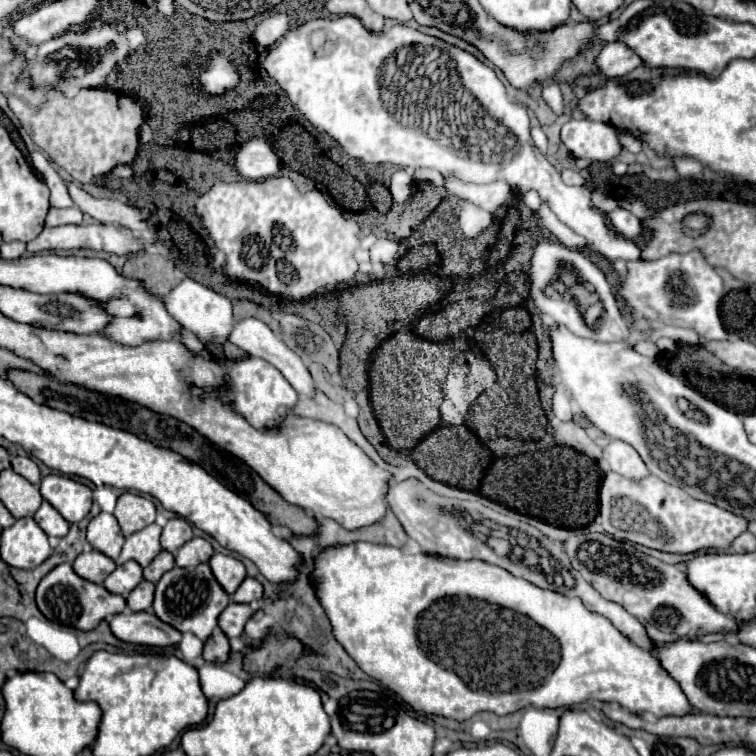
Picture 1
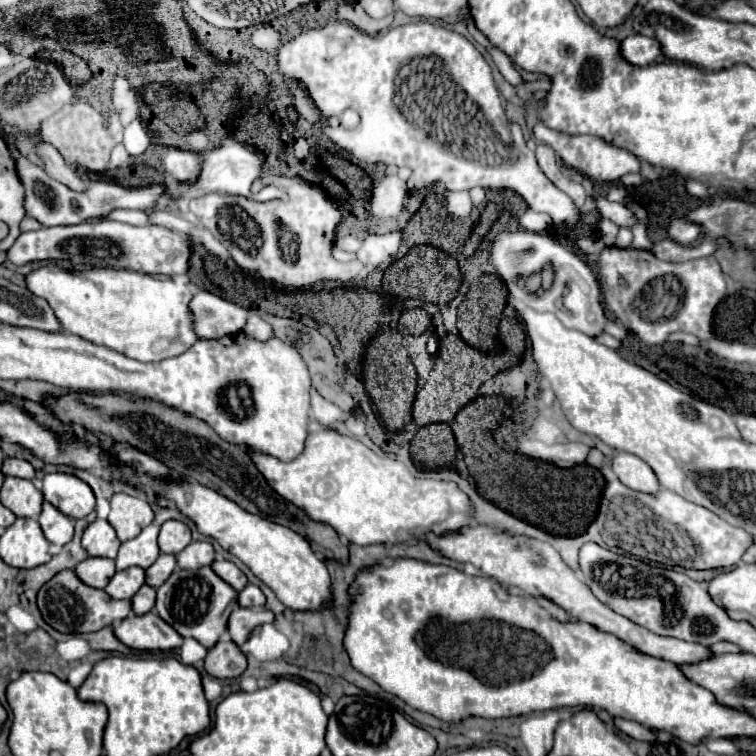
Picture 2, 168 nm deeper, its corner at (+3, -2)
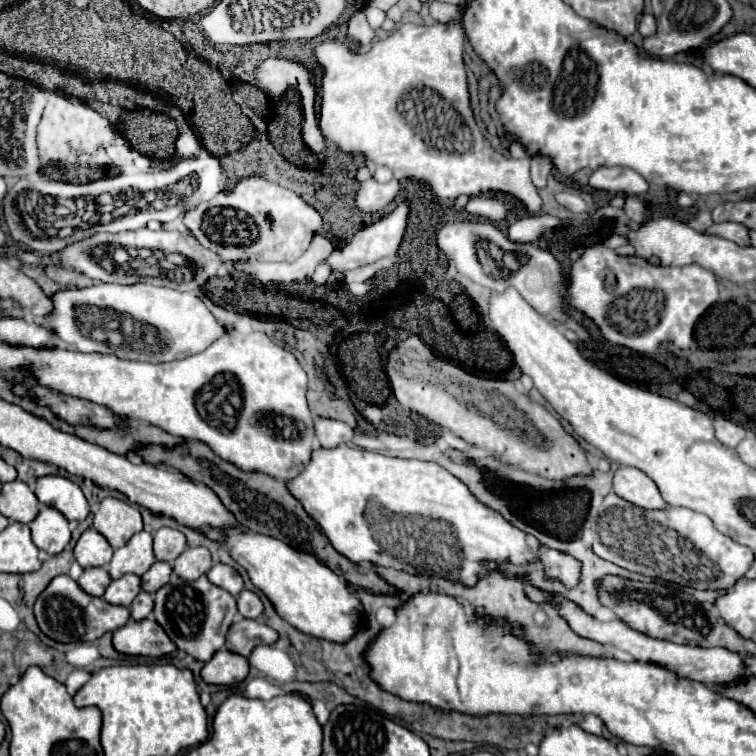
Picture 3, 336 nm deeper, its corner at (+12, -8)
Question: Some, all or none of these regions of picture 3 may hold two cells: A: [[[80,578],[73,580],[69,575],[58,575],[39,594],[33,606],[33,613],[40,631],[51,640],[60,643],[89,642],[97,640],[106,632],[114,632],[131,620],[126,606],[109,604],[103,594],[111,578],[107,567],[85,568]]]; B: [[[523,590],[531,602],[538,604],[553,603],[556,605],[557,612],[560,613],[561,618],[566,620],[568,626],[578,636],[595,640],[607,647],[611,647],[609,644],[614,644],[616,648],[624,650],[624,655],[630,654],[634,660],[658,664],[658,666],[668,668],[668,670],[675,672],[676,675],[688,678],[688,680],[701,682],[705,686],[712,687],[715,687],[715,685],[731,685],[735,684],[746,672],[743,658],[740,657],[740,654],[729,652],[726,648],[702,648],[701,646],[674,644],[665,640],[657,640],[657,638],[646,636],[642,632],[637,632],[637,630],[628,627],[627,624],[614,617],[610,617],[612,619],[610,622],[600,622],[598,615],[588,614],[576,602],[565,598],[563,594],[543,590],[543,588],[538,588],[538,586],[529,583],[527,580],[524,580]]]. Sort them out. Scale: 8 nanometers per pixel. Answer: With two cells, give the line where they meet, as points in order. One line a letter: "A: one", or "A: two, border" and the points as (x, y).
A: two, border (75, 580), (87, 593), (102, 597)
B: one

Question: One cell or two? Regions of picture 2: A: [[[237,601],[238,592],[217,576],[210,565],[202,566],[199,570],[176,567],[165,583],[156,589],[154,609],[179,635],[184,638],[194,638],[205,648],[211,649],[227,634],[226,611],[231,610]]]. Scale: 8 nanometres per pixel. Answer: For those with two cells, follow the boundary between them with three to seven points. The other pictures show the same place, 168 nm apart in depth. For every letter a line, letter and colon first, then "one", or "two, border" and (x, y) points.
A: one

